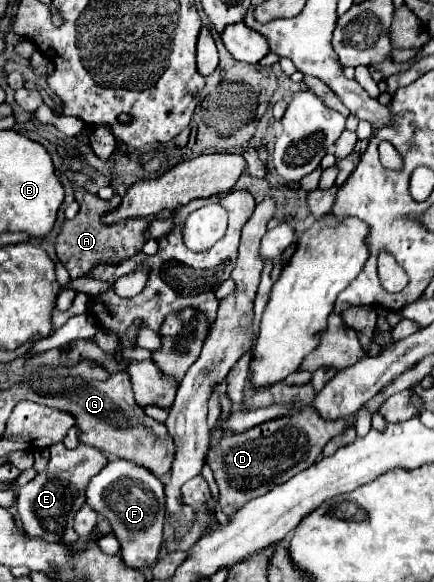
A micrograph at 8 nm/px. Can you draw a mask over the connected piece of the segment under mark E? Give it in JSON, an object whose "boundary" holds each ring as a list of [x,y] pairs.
{"boundary":[[[55,444],[49,450],[51,450],[51,460],[47,470],[39,472],[29,484],[25,484],[19,490],[19,496],[17,496],[19,520],[23,530],[29,536],[39,536],[47,542],[73,544],[73,542],[79,542],[79,536],[73,530],[73,518],[77,510],[85,504],[87,482],[89,478],[99,474],[109,460],[101,450],[87,444],[79,444],[73,450],[65,448],[63,444]]]}

